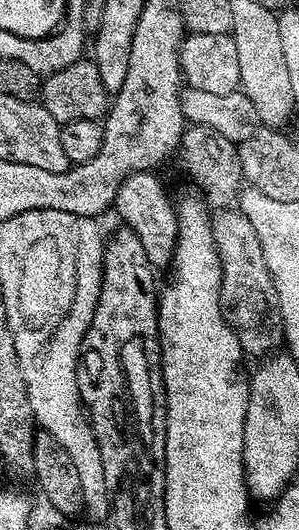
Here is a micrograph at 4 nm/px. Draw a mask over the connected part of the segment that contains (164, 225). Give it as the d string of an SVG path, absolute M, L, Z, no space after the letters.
M156 171L133 172L117 188L112 197L117 212L124 223L135 234L139 234L139 242L143 242L143 250L154 269L168 269L173 262L173 252L177 248L177 209L174 201L169 201L161 180Z

